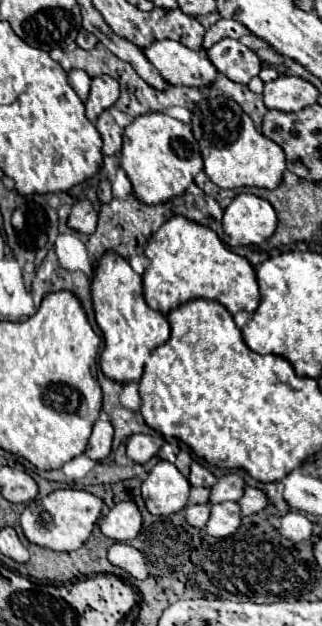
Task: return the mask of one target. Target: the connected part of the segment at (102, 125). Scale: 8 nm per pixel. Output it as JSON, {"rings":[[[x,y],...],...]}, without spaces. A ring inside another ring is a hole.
{"rings":[[[104,110],[98,120],[96,120],[96,128],[104,140],[104,146],[102,146],[102,154],[104,156],[114,156],[120,152],[122,148],[122,128],[114,122],[112,114],[108,110]]]}

